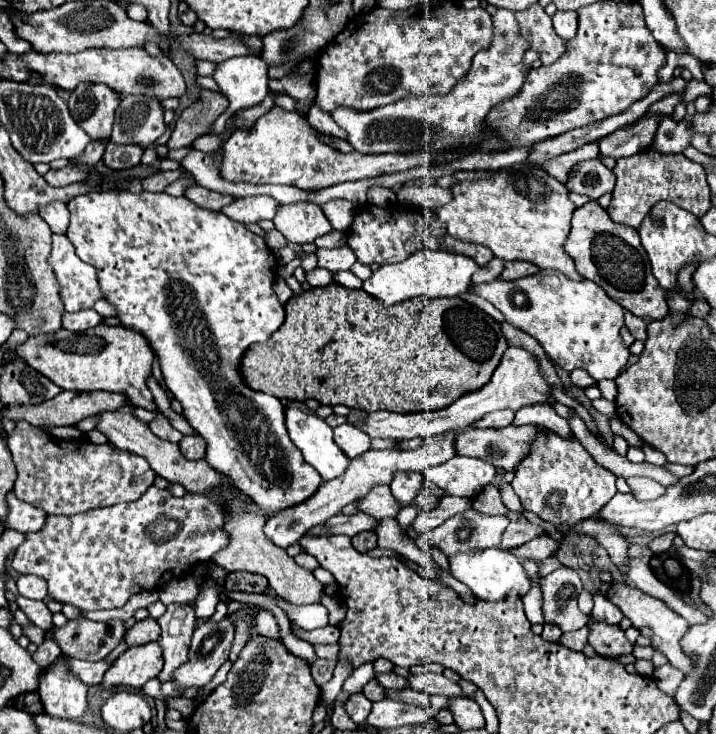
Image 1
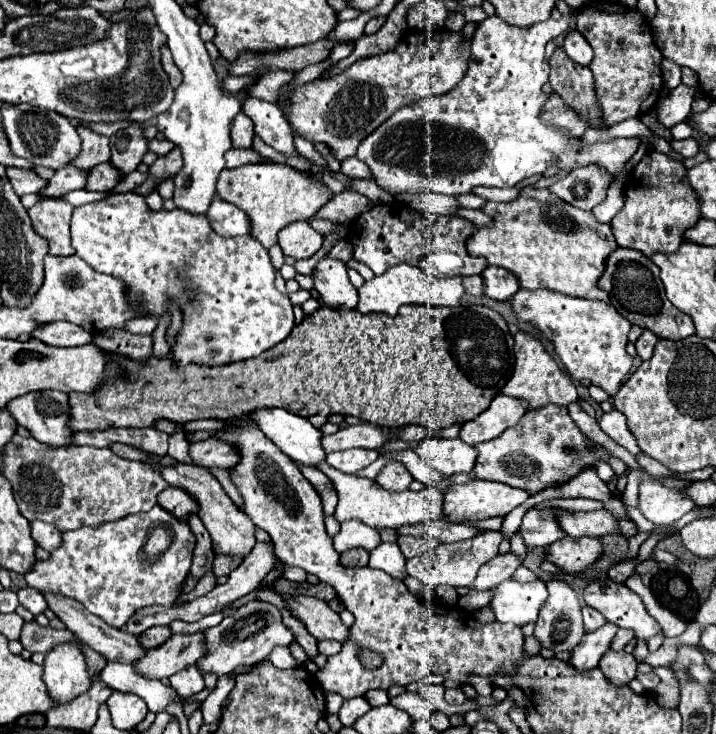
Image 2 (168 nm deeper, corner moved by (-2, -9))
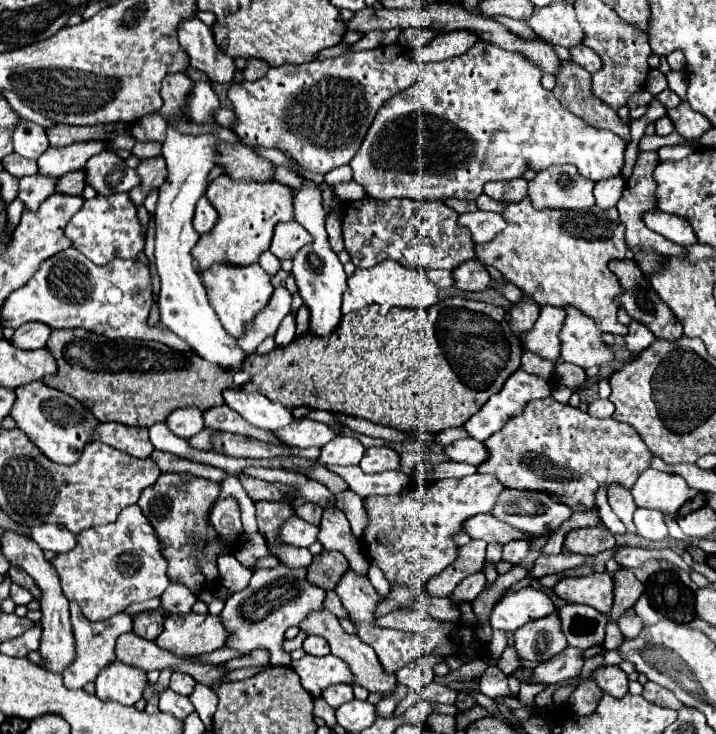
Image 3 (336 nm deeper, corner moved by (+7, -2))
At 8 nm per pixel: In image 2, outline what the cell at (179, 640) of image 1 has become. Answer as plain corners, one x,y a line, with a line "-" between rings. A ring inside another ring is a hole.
189,666
189,668
173,674
173,676
169,678
169,682
171,682
171,688
173,688
181,698
185,698
185,700
205,688
203,676
199,674
197,666

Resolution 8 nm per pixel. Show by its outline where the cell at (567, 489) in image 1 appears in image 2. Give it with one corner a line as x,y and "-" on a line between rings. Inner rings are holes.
551,508
545,510
529,510
523,516
523,524
519,528
523,542
527,548
545,548
553,542
565,538
563,530
555,522
555,518
549,514

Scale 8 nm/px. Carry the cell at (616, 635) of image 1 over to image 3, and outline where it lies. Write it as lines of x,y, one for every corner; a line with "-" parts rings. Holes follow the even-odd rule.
602,665
594,669
586,681
594,681
604,693
618,699
628,693
628,675
618,665

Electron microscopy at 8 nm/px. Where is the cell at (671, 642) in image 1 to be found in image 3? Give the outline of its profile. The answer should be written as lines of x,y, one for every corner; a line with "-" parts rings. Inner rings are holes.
590,573
584,577
562,579
554,587
554,593
564,601
584,603
608,615
614,599
614,583
608,573

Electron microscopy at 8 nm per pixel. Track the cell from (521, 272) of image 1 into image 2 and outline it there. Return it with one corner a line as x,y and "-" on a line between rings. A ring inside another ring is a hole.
487,266
481,272
481,278
483,278
483,294
493,300
509,300
519,290
517,278
505,268

